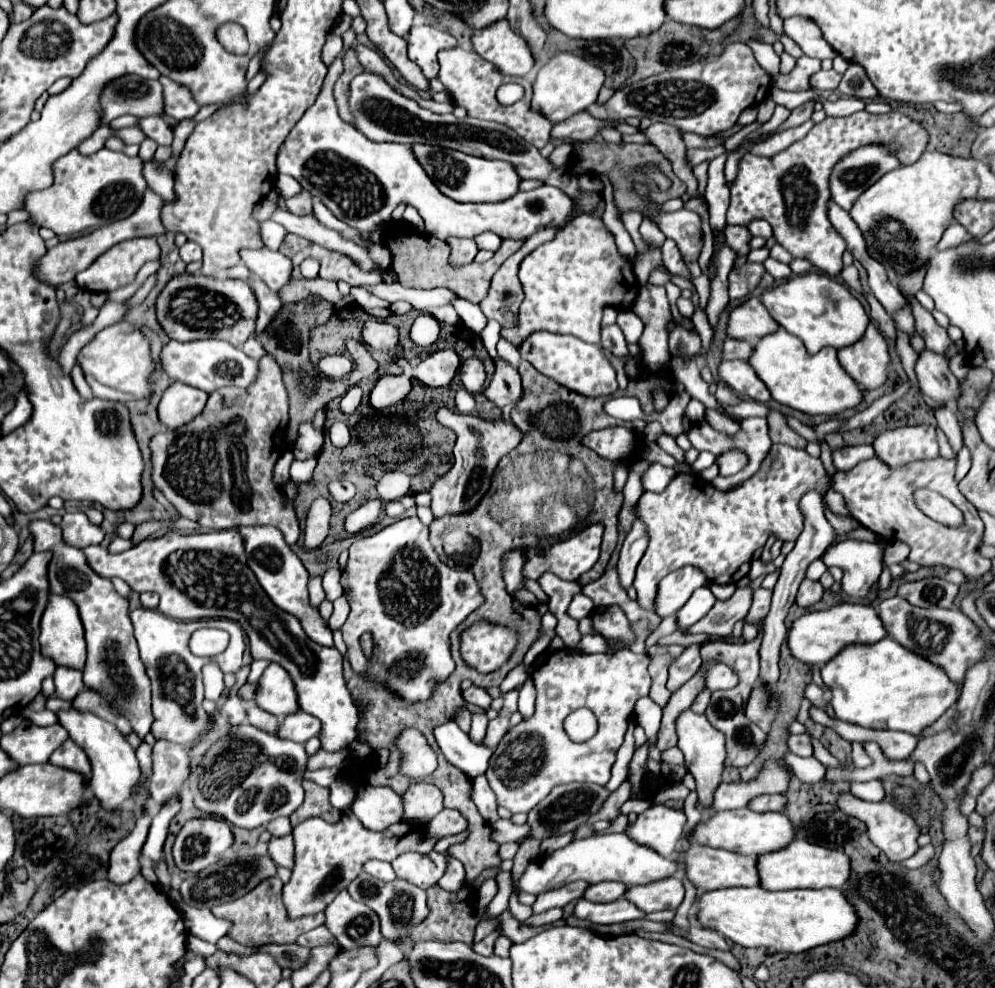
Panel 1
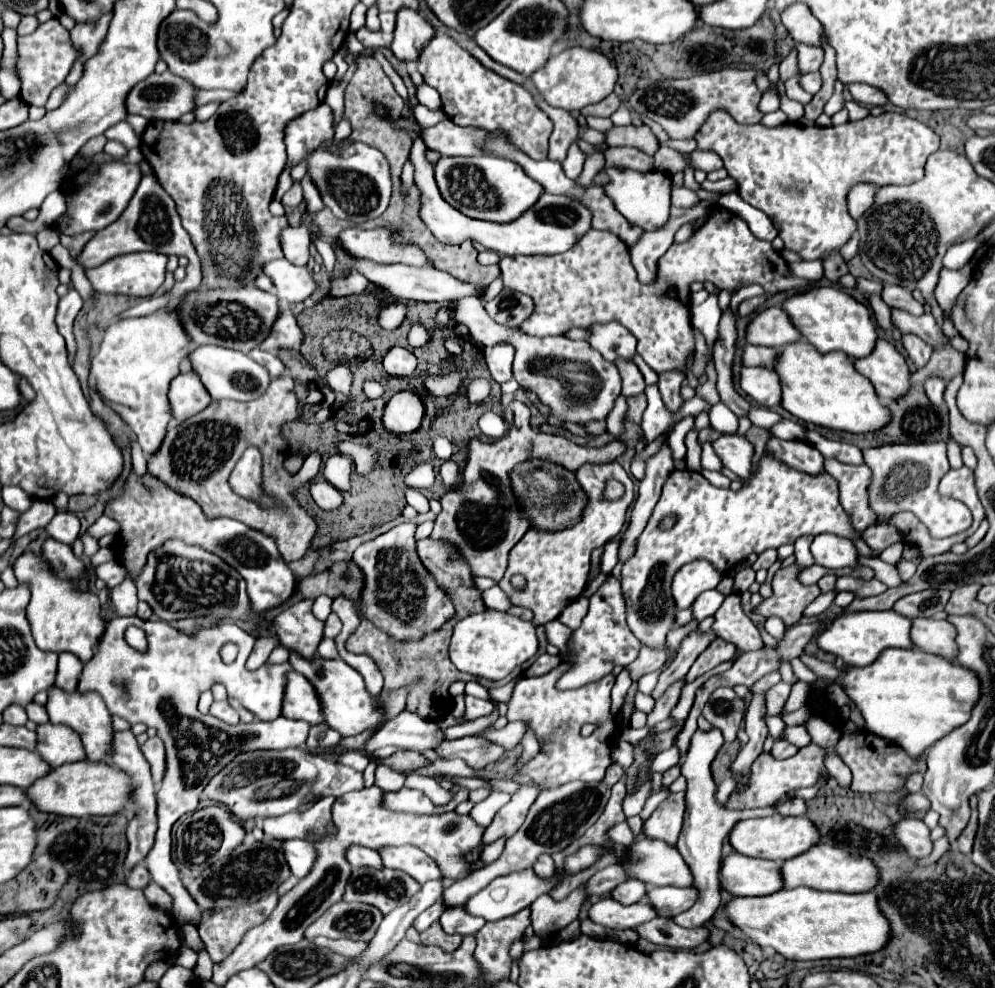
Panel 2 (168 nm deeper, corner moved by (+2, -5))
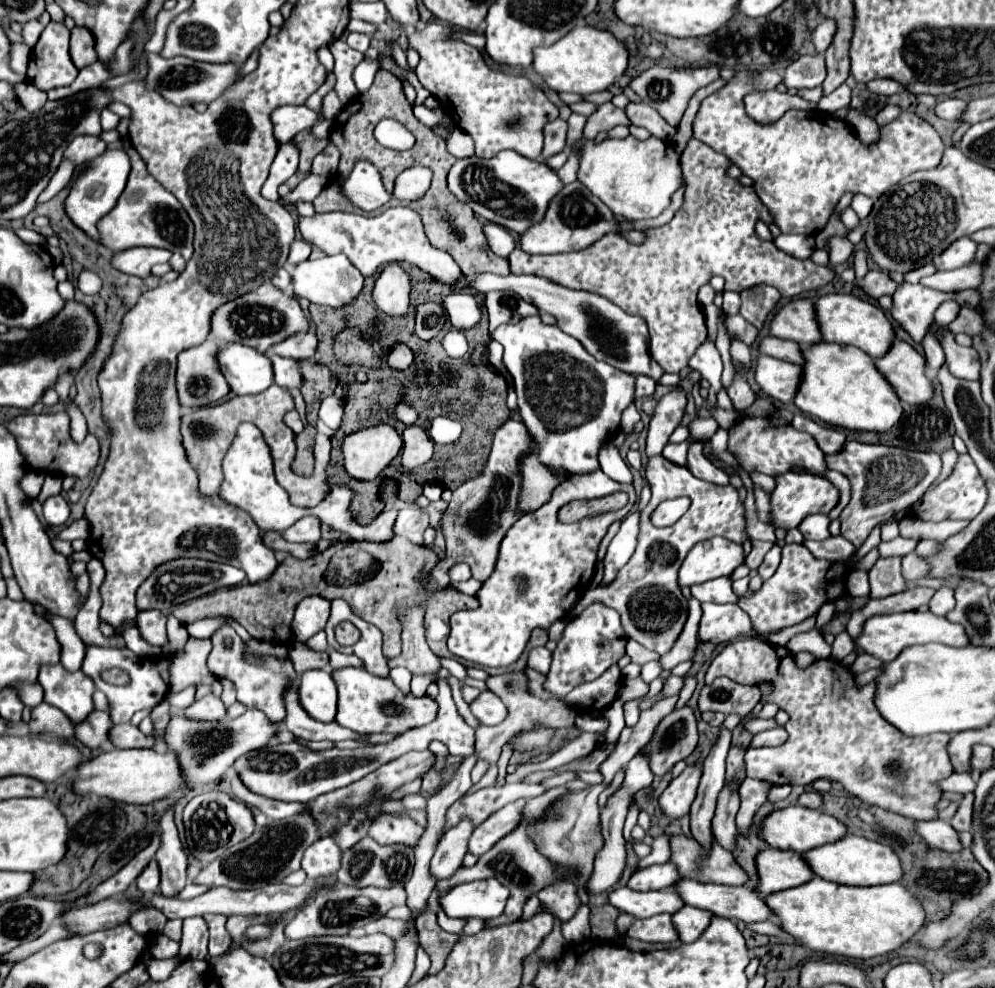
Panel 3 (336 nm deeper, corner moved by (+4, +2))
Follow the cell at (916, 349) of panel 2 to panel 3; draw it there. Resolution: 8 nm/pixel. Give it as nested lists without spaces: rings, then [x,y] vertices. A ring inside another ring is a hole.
[[[899,285],[899,289],[893,295],[893,309],[891,317],[911,335],[915,343],[921,343],[927,327],[933,323],[933,313],[939,307],[939,303],[955,299],[959,305],[977,307],[979,295],[973,289],[959,291],[959,293],[941,293],[935,289],[927,289],[923,285]]]

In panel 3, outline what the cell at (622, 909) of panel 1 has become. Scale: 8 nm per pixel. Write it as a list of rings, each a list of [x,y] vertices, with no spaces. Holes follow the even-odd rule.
[[[629,887],[615,889],[609,893],[609,905],[619,909],[621,913],[633,915],[633,917],[651,917],[659,913],[675,913],[677,909],[683,907],[683,901],[679,899],[677,891],[673,887],[669,889],[659,889],[659,891],[631,891]]]

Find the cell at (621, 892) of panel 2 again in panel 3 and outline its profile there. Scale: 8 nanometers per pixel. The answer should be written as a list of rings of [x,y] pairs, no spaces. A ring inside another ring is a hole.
[[[665,863],[665,865],[651,865],[647,869],[639,869],[631,875],[627,887],[633,891],[655,891],[655,889],[665,889],[671,887],[679,881],[679,873],[675,865]]]

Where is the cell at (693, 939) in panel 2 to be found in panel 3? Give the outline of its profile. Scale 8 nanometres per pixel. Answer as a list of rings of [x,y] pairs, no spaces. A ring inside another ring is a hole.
[[[621,913],[617,919],[617,929],[625,937],[633,937],[649,943],[671,943],[677,941],[677,929],[669,913],[653,915],[647,919],[635,919],[627,913]]]

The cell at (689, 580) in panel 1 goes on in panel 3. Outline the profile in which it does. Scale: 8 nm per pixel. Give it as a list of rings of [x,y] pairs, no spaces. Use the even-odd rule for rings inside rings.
[[[723,537],[697,543],[679,569],[679,587],[693,587],[731,575],[743,563],[743,547]]]

